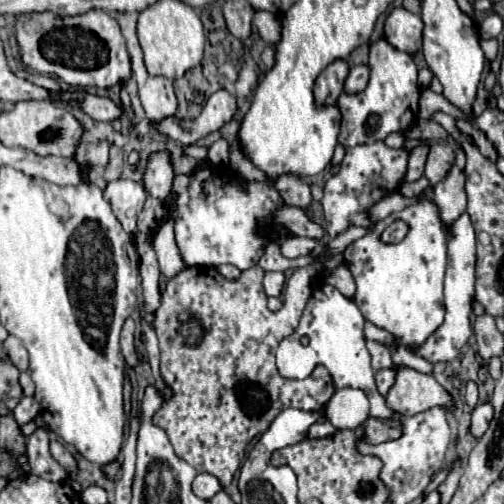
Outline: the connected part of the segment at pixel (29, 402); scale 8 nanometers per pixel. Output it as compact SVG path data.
M23 397L13 411L13 417L19 421L19 425L25 425L27 421L35 419L37 413L39 413L39 403L33 397Z

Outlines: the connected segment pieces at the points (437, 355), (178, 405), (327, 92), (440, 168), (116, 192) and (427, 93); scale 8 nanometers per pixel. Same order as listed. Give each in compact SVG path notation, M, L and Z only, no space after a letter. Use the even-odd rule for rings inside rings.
M463 213L457 221L453 221L447 229L447 273L445 273L445 323L427 339L423 347L419 347L415 353L421 355L423 359L437 363L437 361L453 361L459 357L461 347L467 343L471 337L471 305L475 299L475 263L477 263L477 253L475 253L475 243L477 235L471 225L471 219L467 213Z
M317 263L295 269L283 291L283 307L275 313L267 309L267 295L261 285L265 271L259 265L243 271L241 277L235 281L225 279L215 267L185 267L173 279L169 279L165 291L161 293L161 305L155 313L153 327L157 331L161 347L161 377L165 385L173 391L173 395L165 399L161 409L153 415L153 425L161 427L167 433L175 453L181 459L185 459L199 473L205 471L215 475L223 487L231 483L235 471L241 467L247 445L257 435L265 433L283 409L295 407L303 411L323 411L323 383L325 403L335 393L331 375L324 366L317 366L305 381L297 381L281 377L275 365L275 349L285 337L295 331L299 315L303 313L303 307L311 297L311 287L315 285L319 271L321 265ZM189 315L195 315L205 329L205 337L199 347L185 347L183 339L179 339L177 333L179 319L185 319Z
M335 61L327 65L319 79L315 81L315 101L317 105L335 105L339 95L343 93L343 83L349 75L349 63L347 61Z
M433 143L429 147L429 157L427 157L427 165L425 165L425 177L429 179L431 185L437 185L447 171L451 169L455 159L453 147L447 143Z
M111 181L105 187L105 195L115 211L115 217L121 221L123 229L133 235L135 233L135 223L137 215L143 209L143 203L147 199L147 191L141 183L135 181Z
M425 89L425 91L421 93L421 99L419 99L419 117L431 119L431 115L437 113L437 111L449 113L449 115L453 115L455 119L461 119L461 117L463 117L463 113L461 113L455 105L447 103L447 99L443 99L443 95L437 95L437 93L433 93L431 89Z

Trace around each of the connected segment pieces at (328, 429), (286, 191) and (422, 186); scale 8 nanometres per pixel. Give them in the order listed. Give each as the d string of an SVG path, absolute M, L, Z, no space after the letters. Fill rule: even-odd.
M319 421L319 423L313 423L313 425L311 425L309 437L311 437L311 439L321 439L321 437L333 435L335 431L337 431L337 429L335 429L329 421Z
M283 175L273 185L275 185L275 189L279 191L279 195L283 197L283 201L287 205L295 205L295 207L301 207L301 209L309 209L313 195L311 195L309 185L301 177Z
M419 179L419 181L415 181L415 183L403 183L401 187L399 187L399 193L403 195L403 197L409 197L409 199L413 199L413 197L419 197L425 189L429 187L429 183L427 183L427 179Z

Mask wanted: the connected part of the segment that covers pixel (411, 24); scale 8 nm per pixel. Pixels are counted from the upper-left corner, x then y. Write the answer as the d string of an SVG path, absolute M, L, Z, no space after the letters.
M395 7L385 19L383 37L395 49L413 55L421 49L421 31L423 31L423 21L419 15L403 7Z

